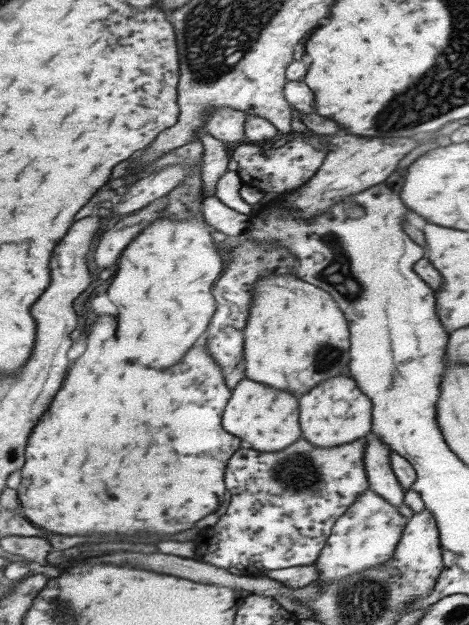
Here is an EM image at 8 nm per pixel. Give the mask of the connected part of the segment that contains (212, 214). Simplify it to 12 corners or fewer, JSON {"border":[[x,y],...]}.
{"border":[[215,195],[203,199],[201,217],[211,231],[237,237],[247,215],[229,209]]}

